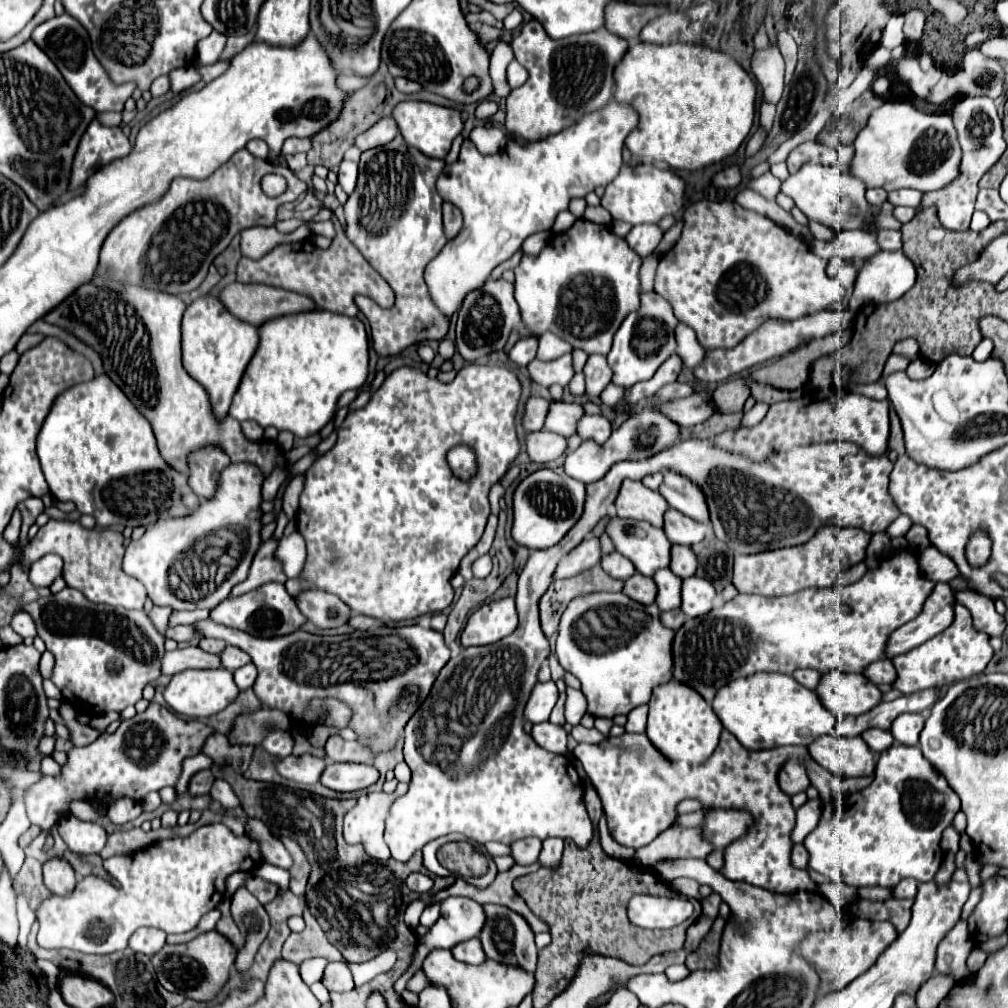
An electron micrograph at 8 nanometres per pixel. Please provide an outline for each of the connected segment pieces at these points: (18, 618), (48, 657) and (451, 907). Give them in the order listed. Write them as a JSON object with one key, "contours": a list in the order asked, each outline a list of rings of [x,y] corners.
{"contours":[[[[17,612],[17,614],[13,616],[11,626],[13,626],[13,630],[15,630],[17,634],[21,634],[23,638],[27,638],[27,636],[35,638],[35,636],[37,636],[35,622],[33,622],[33,618],[31,618],[27,612]]],[[[43,652],[41,654],[41,660],[39,660],[39,666],[41,666],[41,676],[43,678],[51,678],[51,670],[53,670],[53,654],[51,652]]],[[[449,896],[449,898],[445,898],[443,902],[439,902],[439,906],[441,906],[441,916],[439,916],[439,920],[431,926],[431,930],[429,930],[425,936],[419,938],[417,950],[415,950],[415,956],[413,956],[413,962],[411,962],[411,966],[407,968],[407,972],[399,978],[401,984],[405,984],[405,982],[421,968],[421,964],[423,964],[425,956],[429,954],[429,950],[433,950],[433,948],[453,948],[455,944],[459,944],[459,942],[463,942],[463,940],[469,940],[469,938],[473,938],[473,936],[479,936],[479,932],[481,932],[481,928],[483,928],[483,924],[485,924],[483,906],[477,904],[477,902],[471,900],[471,898],[465,898],[465,896]]]]}

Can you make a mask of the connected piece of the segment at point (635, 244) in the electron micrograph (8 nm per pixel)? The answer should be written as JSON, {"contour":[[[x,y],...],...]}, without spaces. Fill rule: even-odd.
{"contour":[[[639,224],[639,226],[631,228],[631,232],[625,236],[625,240],[639,256],[645,258],[655,250],[661,236],[663,236],[663,232],[659,230],[657,224]]]}

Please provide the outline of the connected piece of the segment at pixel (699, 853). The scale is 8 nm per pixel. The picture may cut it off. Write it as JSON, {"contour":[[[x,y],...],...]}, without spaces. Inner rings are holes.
{"contour":[[[671,826],[661,832],[651,844],[639,848],[635,852],[635,862],[643,866],[651,866],[659,860],[671,858],[705,858],[715,848],[701,838],[697,828],[681,828]]]}

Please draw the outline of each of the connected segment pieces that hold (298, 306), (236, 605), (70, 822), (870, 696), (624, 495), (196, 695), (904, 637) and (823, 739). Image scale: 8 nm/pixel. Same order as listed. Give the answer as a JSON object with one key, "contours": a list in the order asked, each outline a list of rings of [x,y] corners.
{"contours":[[[[233,282],[221,290],[219,298],[227,306],[227,310],[231,310],[231,314],[255,326],[261,326],[275,316],[315,308],[313,300],[307,296],[265,284]]],[[[279,582],[263,584],[257,590],[251,590],[241,596],[229,596],[227,600],[223,600],[219,606],[215,606],[209,612],[209,618],[213,622],[221,622],[223,626],[231,626],[231,628],[237,628],[237,630],[243,630],[261,638],[291,634],[305,622],[303,614],[295,606],[295,600],[287,594],[285,586]]],[[[63,816],[57,830],[69,850],[77,854],[99,854],[107,842],[107,832],[97,822],[83,822],[75,816]]],[[[829,670],[815,690],[821,704],[837,718],[859,716],[879,704],[881,692],[863,674],[843,674],[841,670]]],[[[627,478],[627,480],[623,480],[623,486],[617,494],[615,508],[621,518],[645,520],[645,522],[661,528],[663,514],[669,508],[669,504],[665,502],[665,498],[659,492],[643,486],[637,480]]],[[[217,668],[217,670],[183,670],[171,678],[167,684],[163,696],[167,706],[183,716],[189,718],[207,718],[211,714],[217,714],[229,706],[239,694],[237,684],[233,682],[233,674],[227,668]]],[[[939,582],[933,588],[931,596],[925,600],[921,614],[891,634],[891,640],[887,646],[887,658],[893,658],[911,648],[917,648],[919,644],[927,642],[929,638],[949,628],[955,616],[953,612],[955,602],[957,600],[955,600],[953,588],[945,582]]],[[[825,734],[809,744],[809,754],[819,766],[839,778],[867,776],[875,772],[875,756],[861,738]]]]}

